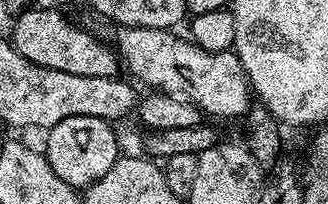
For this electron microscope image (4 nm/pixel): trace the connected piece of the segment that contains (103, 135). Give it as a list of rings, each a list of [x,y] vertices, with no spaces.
[[[68,116],[68,120],[60,120],[60,124],[50,127],[45,135],[44,153],[52,172],[56,172],[64,184],[75,188],[85,188],[100,180],[120,156],[114,129],[111,123],[96,116]]]

